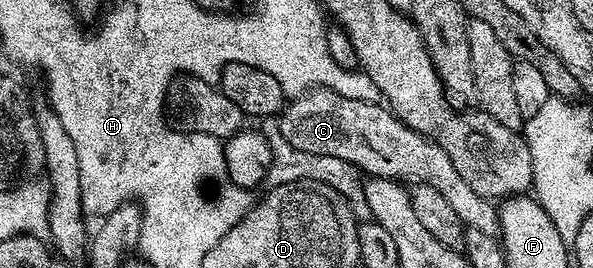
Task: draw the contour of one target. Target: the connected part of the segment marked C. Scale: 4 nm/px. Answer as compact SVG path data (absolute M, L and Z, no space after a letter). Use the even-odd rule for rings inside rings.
M316 87L292 97L280 113L280 120L280 139L295 150L341 158L373 178L435 186L435 190L443 194L447 206L459 214L466 229L473 231L474 228L485 238L493 238L500 233L498 209L467 186L463 174L455 170L455 162L451 162L447 150L440 148L428 136L406 128L388 107L380 103L352 101L329 88Z

